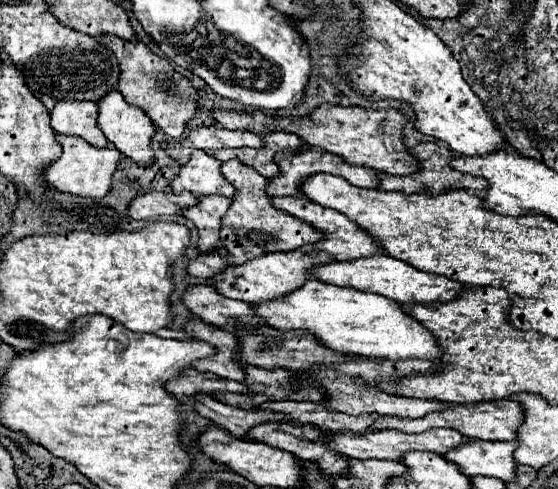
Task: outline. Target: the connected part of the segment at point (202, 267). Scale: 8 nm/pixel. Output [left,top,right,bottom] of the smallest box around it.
[188,253,230,281]

